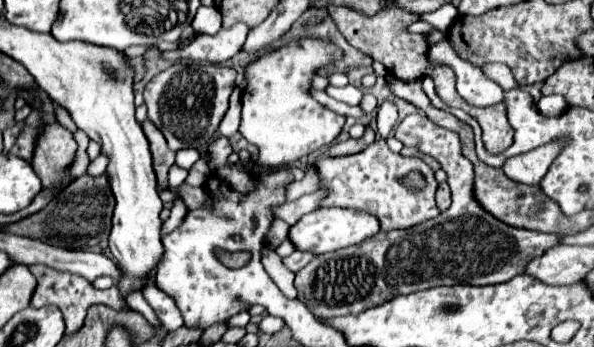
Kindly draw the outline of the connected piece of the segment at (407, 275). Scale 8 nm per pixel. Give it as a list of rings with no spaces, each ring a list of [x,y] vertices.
[[[413,113],[396,126],[395,137],[405,147],[417,147],[423,155],[431,155],[441,163],[453,193],[453,205],[435,219],[415,225],[409,231],[379,231],[359,245],[315,255],[307,267],[295,273],[299,301],[303,301],[313,315],[325,319],[359,315],[397,295],[409,295],[429,287],[505,283],[523,273],[529,261],[563,243],[565,235],[561,233],[537,233],[509,227],[477,205],[473,197],[473,165],[463,157],[457,133],[435,125],[427,115]]]

